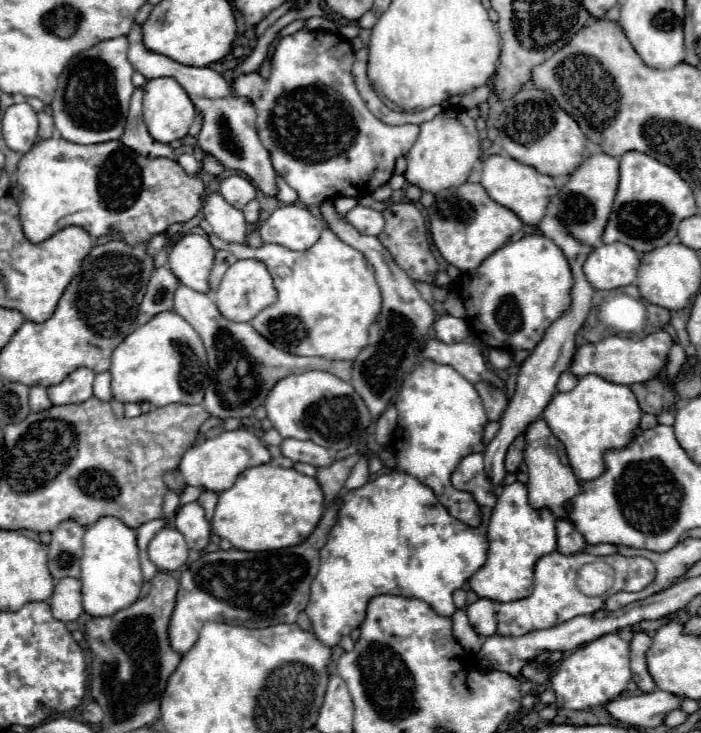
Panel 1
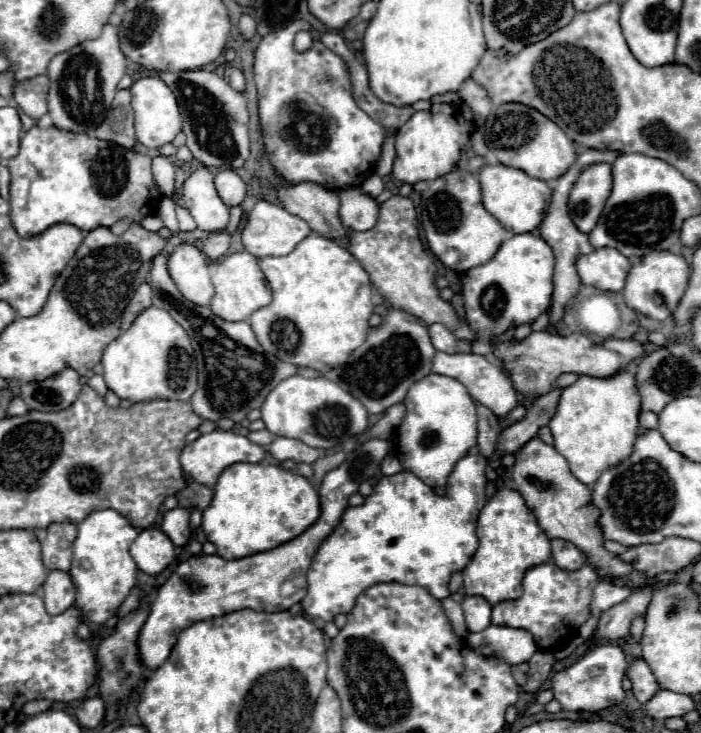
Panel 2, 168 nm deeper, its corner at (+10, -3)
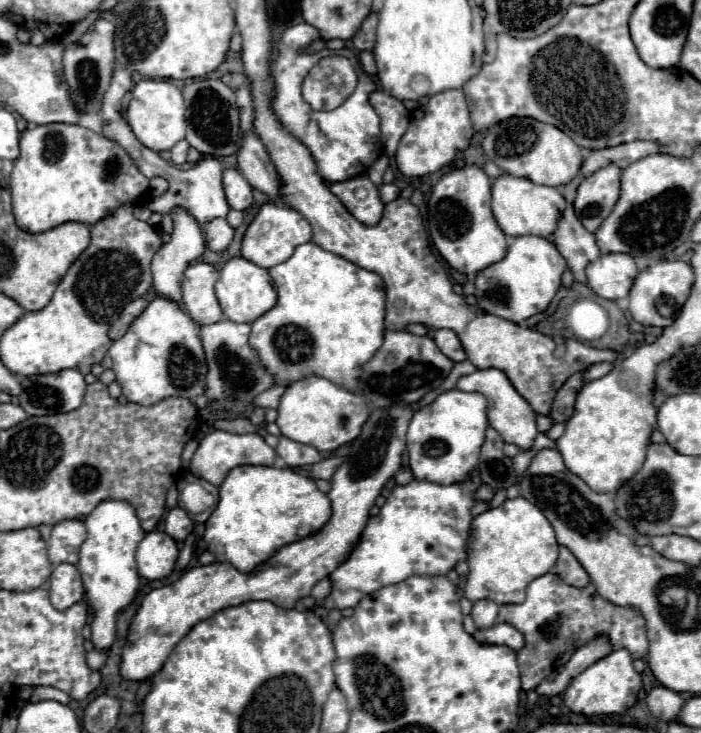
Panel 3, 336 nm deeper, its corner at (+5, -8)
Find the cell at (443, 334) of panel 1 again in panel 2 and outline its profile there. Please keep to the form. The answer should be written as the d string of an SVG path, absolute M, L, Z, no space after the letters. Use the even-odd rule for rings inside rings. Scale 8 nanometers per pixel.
M440 323L428 325L428 333L430 333L430 339L432 339L432 345L438 351L444 351L444 353L456 353L458 351L458 345L456 345L458 339L444 325L440 325Z

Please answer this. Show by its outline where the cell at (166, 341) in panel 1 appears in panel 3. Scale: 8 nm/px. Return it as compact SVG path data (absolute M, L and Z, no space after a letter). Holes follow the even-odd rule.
M155 296L147 310L129 326L127 334L109 348L113 372L129 402L151 406L169 396L197 398L205 392L207 362L199 338L199 326L177 302Z

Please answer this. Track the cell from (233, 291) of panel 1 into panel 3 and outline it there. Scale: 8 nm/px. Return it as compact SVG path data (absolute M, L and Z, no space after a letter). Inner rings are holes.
M231 258L223 268L221 276L215 284L217 300L223 308L223 314L233 322L255 322L261 314L271 310L277 302L277 290L271 284L271 276L265 268L245 260L245 258Z

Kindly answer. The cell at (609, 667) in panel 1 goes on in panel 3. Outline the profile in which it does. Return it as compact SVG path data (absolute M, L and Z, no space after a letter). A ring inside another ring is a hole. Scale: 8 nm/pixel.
M615 650L605 658L597 660L587 670L583 670L579 676L575 676L563 694L563 702L575 714L585 714L585 716L623 714L637 702L637 694L641 692L641 686L643 686L641 676L633 668L631 654L627 650Z

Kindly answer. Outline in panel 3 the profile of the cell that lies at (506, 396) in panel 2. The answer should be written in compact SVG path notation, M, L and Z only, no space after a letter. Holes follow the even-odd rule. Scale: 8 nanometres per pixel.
M495 368L489 370L477 370L473 374L461 376L457 382L457 388L463 392L479 392L487 398L489 402L489 424L501 434L501 438L509 444L515 444L519 450L531 450L533 440L537 438L537 426L535 426L535 412L531 410L531 406L525 402L525 398L511 386L509 378Z

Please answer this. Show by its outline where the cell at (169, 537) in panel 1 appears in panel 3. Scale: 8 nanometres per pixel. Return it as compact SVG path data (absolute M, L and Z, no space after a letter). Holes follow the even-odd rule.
M147 532L137 546L137 570L141 578L163 580L167 578L177 562L177 542L165 532Z

